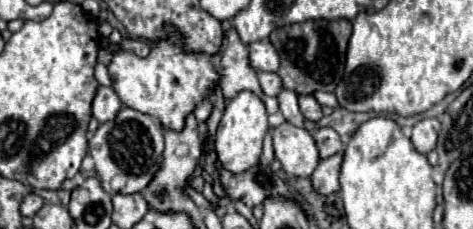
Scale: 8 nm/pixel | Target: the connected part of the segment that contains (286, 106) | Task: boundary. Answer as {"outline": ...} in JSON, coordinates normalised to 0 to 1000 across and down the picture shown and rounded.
{"outline":[[[596,384],[596,402],[588,410],[588,445],[592,445],[592,489],[600,498],[600,515],[622,541],[622,550],[634,550],[634,559],[647,559],[647,568],[660,568],[664,550],[638,507],[634,472],[630,472],[630,410],[622,393],[609,393],[609,384]]]}

